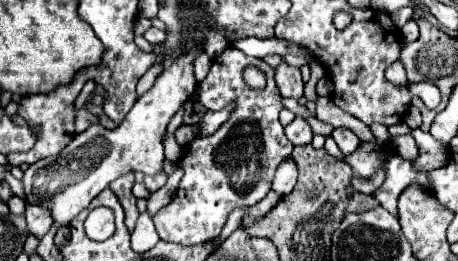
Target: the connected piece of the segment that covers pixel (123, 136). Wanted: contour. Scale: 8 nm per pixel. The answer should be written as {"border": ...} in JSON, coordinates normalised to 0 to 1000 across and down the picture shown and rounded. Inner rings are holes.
{"border":[[[419,188],[397,218],[371,234],[345,287],[328,349],[319,349],[293,410],[279,425],[271,464],[253,494],[231,494],[203,475],[175,513],[164,513],[144,571],[122,602],[79,617],[52,655],[57,770],[70,785],[122,785],[114,839],[122,862],[148,854],[148,785],[192,785],[227,716],[279,655],[310,655],[319,670],[358,663],[358,563],[354,517],[362,510],[371,448],[389,410],[410,387],[428,341],[419,234],[441,188]]]}

